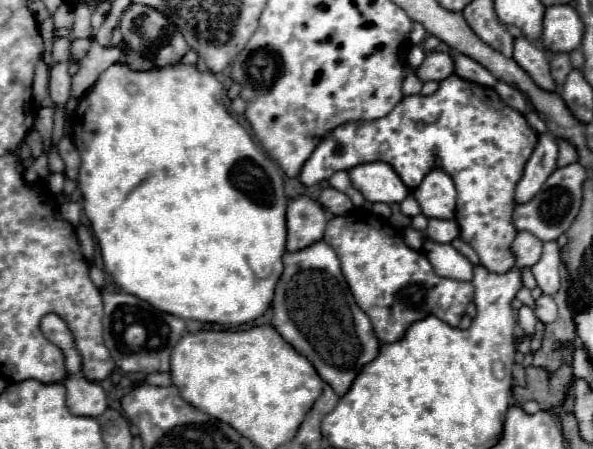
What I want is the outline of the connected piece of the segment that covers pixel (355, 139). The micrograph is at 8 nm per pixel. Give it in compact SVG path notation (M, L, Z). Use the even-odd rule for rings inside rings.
M451 74L439 82L435 94L431 96L415 94L403 98L395 106L395 110L391 110L391 114L385 118L379 118L375 122L349 122L335 128L333 134L329 134L303 164L299 172L299 182L305 186L313 186L321 180L329 180L337 170L351 170L359 164L381 160L391 164L405 182L405 186L413 190L413 186L419 186L423 176L441 158L441 168L453 178L457 188L457 224L461 228L459 234L461 240L475 248L483 268L495 274L505 274L515 268L515 254L511 250L511 244L517 236L517 230L511 222L515 210L513 190L515 190L515 182L519 182L519 174L523 174L523 166L531 156L537 140L539 140L537 132L527 124L523 114L519 114L515 108L507 104L503 114L503 100L493 88Z

